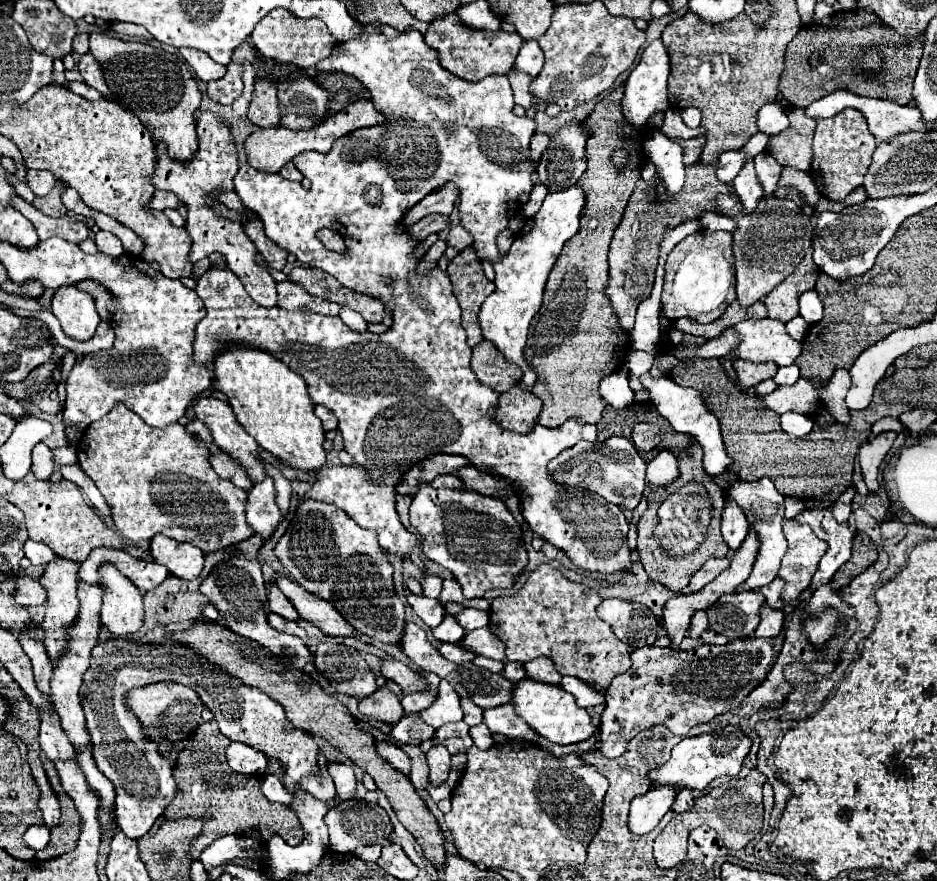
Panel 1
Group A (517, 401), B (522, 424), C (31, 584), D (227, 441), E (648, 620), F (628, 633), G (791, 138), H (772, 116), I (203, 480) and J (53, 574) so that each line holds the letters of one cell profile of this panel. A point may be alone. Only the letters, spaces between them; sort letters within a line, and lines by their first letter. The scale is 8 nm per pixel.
A B
C
D
E F
G
H
I
J

